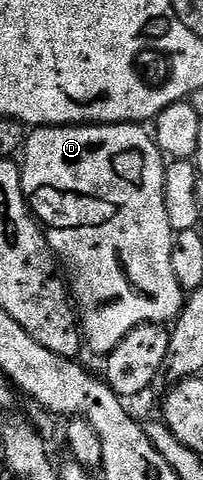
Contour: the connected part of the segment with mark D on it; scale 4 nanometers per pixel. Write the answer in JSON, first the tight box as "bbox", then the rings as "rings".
{"bbox":[19,124,177,358],"rings":[[[62,124],[52,128],[36,127],[26,137],[26,143],[21,149],[21,171],[19,181],[23,187],[23,194],[27,198],[27,206],[32,216],[41,225],[44,236],[47,237],[47,245],[57,257],[66,279],[69,281],[69,292],[73,297],[74,307],[77,309],[77,320],[81,325],[81,336],[85,341],[85,348],[99,358],[106,357],[108,352],[122,342],[125,334],[142,324],[166,325],[174,321],[177,316],[177,304],[175,308],[175,292],[177,285],[173,266],[170,262],[163,264],[155,260],[155,244],[170,241],[173,233],[169,226],[169,214],[165,214],[165,157],[155,144],[154,135],[146,132],[146,127],[137,124]]]}

